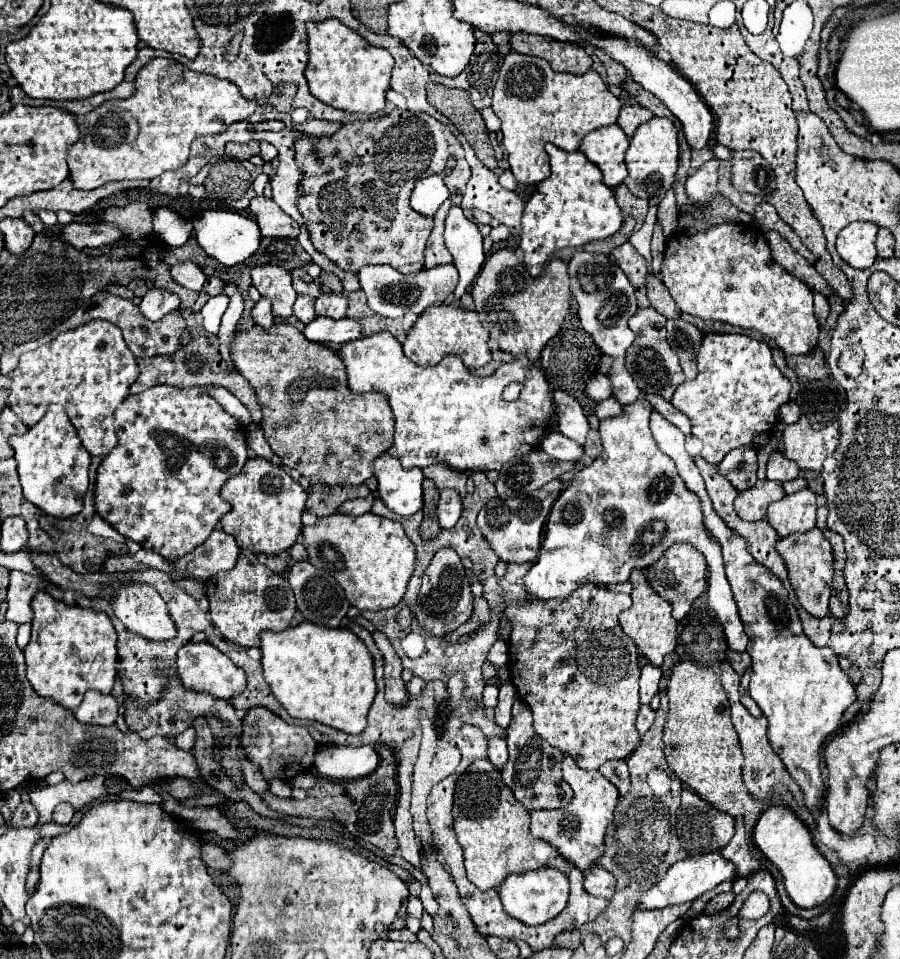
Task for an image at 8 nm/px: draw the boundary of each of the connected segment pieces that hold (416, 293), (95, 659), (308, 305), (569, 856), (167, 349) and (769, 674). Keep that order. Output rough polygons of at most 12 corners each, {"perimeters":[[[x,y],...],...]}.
{"perimeters":[[[436,265],[404,275],[358,271],[368,307],[382,317],[420,315],[454,293],[458,271]],[[38,591],[28,681],[76,711],[116,681],[104,613]],[[298,297],[294,315],[302,323],[310,323],[314,313],[312,297]],[[564,757],[566,807],[530,811],[530,831],[588,873],[620,793]],[[96,293],[49,334],[90,319],[116,323],[144,359],[174,355],[186,329],[180,311],[148,321],[130,299]],[[652,435],[720,543],[744,631],[750,695],[804,791],[856,701],[832,649],[808,641],[788,591],[718,517],[684,435]]]}

